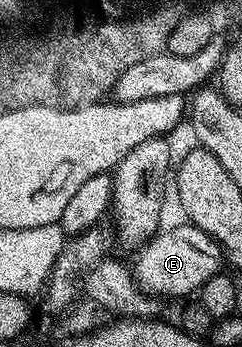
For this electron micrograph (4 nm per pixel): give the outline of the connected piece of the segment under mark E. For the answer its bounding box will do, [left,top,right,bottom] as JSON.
[135,223,223,297]

